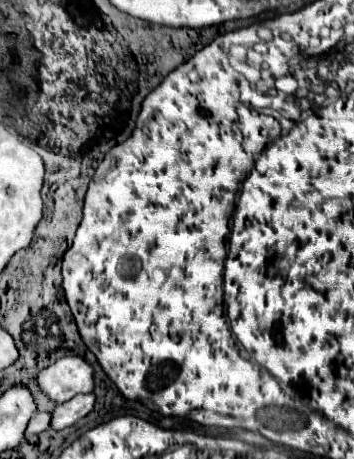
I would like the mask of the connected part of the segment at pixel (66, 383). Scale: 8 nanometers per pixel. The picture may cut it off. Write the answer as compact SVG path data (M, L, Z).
M65 356L37 370L35 382L49 400L63 404L77 394L93 392L93 368L79 356Z

